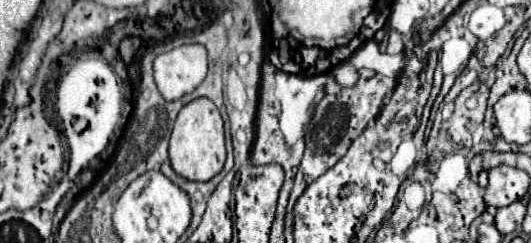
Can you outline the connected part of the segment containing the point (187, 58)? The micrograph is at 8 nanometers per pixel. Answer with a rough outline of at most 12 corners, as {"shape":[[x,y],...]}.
{"shape":[[202,45],[158,55],[154,79],[166,101],[178,101],[204,81]]}

